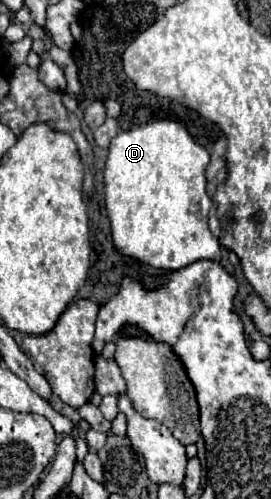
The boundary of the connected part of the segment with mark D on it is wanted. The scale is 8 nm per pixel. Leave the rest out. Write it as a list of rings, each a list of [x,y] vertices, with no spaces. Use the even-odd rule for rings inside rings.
[[[154,120],[112,138],[104,168],[104,194],[112,242],[122,256],[160,270],[180,270],[198,260],[220,260],[220,244],[208,230],[212,200],[206,194],[204,170],[210,154],[194,142],[188,130],[174,120]]]

